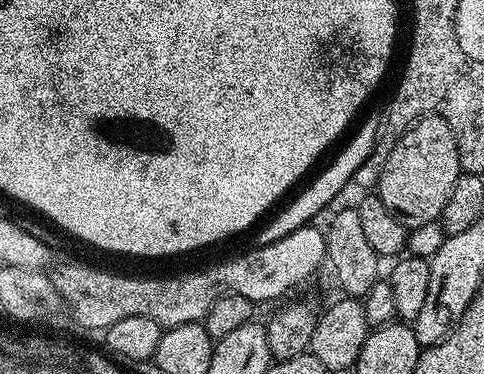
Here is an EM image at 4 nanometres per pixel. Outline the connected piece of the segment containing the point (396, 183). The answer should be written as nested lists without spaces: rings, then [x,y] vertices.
[[[442,116],[419,117],[403,132],[385,160],[376,195],[408,228],[435,223],[461,176],[455,136]]]

